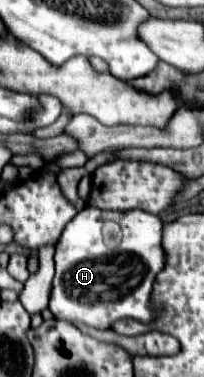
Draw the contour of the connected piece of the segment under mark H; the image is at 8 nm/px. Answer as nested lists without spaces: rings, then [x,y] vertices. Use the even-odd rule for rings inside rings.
[[[92,206],[80,210],[56,244],[52,314],[58,320],[80,322],[98,330],[108,330],[124,318],[154,322],[158,316],[158,306],[152,306],[154,278],[166,266],[162,230],[164,222],[144,210],[106,212]]]

